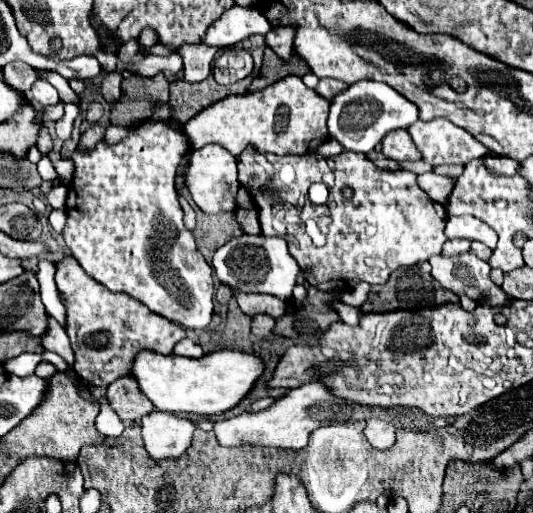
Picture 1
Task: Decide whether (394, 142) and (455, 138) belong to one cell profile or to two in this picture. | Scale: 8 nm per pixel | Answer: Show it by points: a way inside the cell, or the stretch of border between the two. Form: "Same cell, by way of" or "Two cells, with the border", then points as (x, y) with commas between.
Two cells, with the border (407, 129), (410, 133), (410, 136), (413, 138), (413, 141), (415, 142), (417, 149), (419, 149), (419, 151), (422, 153), (423, 160)

